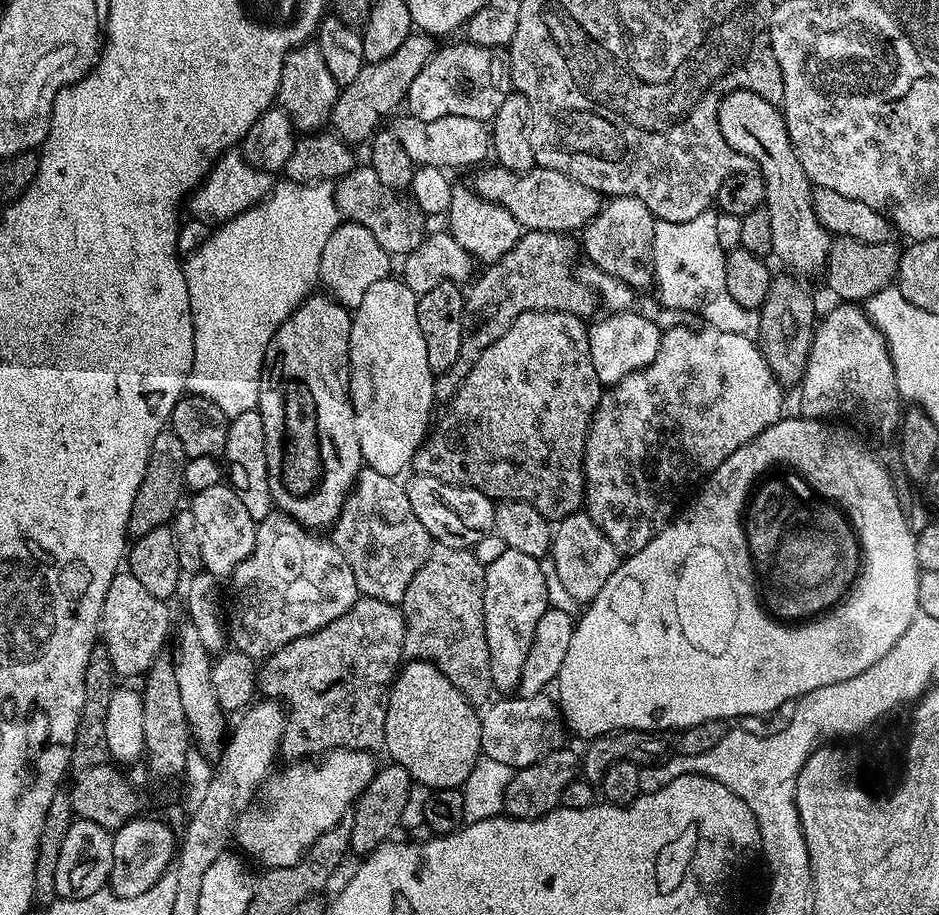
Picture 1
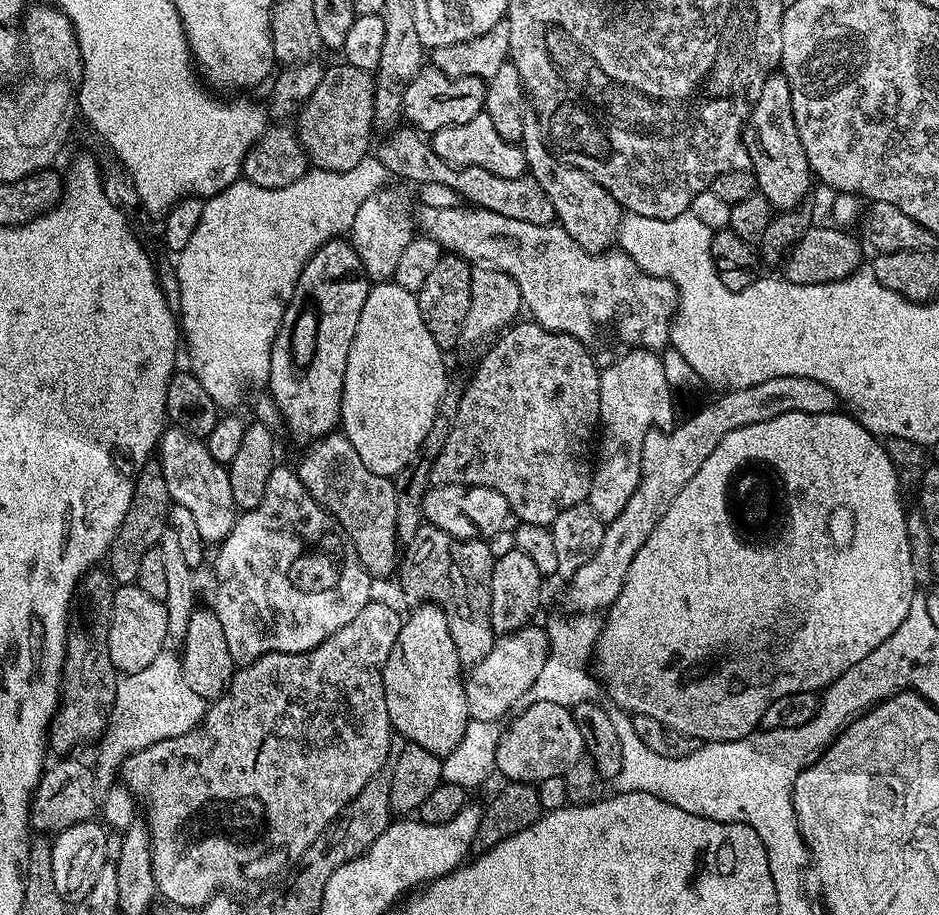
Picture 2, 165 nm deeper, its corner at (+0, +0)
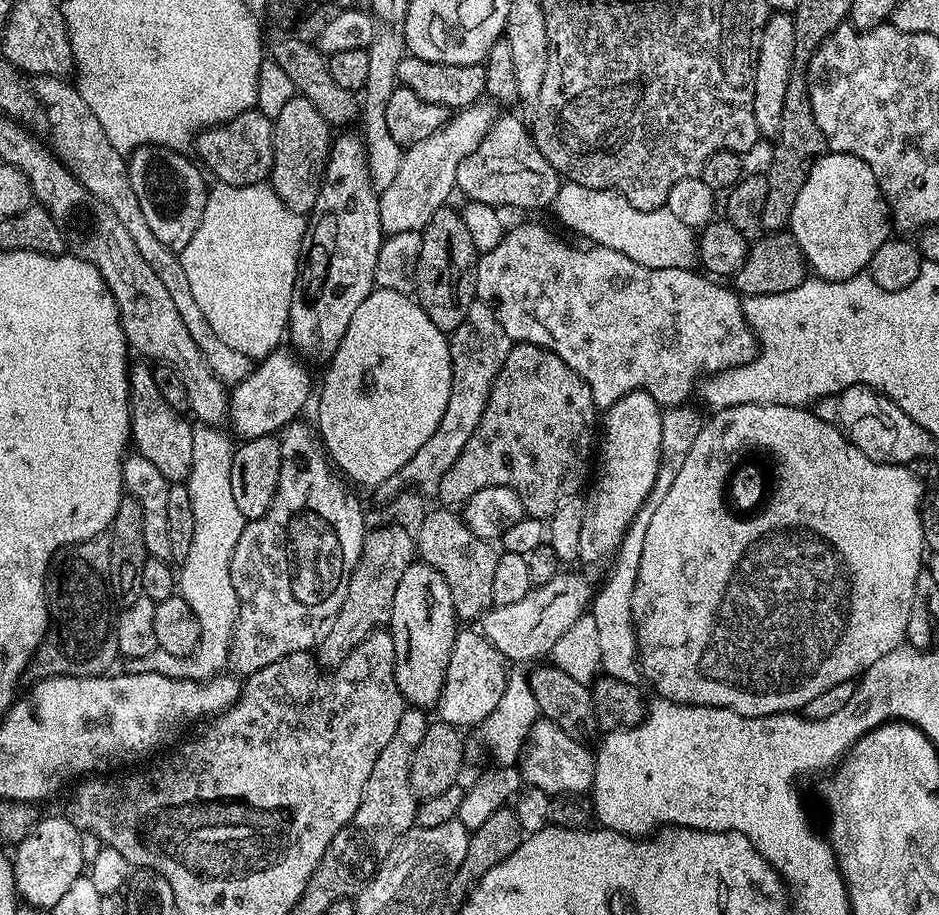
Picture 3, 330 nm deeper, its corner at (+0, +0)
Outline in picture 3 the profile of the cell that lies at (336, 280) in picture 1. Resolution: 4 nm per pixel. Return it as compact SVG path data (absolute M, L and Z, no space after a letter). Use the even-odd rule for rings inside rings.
M477 102L461 108L437 132L422 142L411 145L398 166L394 182L383 185L380 198L380 229L387 235L403 232L420 232L434 218L434 210L449 203L448 195L456 188L458 166L466 154L478 150L478 142L486 138L490 126L496 120L498 108L492 102Z

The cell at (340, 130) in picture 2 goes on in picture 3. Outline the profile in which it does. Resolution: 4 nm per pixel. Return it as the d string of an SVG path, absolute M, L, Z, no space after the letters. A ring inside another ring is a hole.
M295 94L274 117L274 166L270 177L270 186L282 198L290 210L301 214L311 213L318 202L320 184L324 180L324 167L331 154L334 139L333 129L314 110L312 103L299 94Z

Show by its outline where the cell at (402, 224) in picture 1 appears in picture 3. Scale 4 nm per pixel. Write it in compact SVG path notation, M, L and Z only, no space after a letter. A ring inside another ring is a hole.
M520 224L517 228L509 227L504 233L502 242L498 242L494 250L479 253L476 262L476 295L481 301L495 302L496 317L502 330L506 330L508 337L515 343L533 344L558 354L558 358L562 358L562 362L566 362L566 366L570 366L570 370L574 370L574 374L578 374L584 379L586 386L590 386L590 394L594 398L597 409L600 410L614 406L618 398L630 392L641 390L649 392L656 399L656 403L661 406L682 404L689 399L688 395L691 392L693 395L698 381L705 374L725 372L728 368L740 368L755 360L758 351L756 334L746 322L741 297L731 287L723 288L720 284L723 283L696 270L642 266L634 262L634 258L626 258L626 254L618 254L618 250L599 246L588 246L588 249L575 248L574 245L559 240L554 233L540 224Z

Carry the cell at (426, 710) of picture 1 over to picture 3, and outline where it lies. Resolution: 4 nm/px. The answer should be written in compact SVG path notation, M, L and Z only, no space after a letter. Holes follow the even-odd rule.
M414 562L408 567L406 574L402 574L402 579L398 581L398 590L394 593L390 631L394 638L394 678L405 701L411 707L423 710L431 709L431 704L432 707L439 705L446 678L446 666L450 660L450 650L456 641L458 617L454 610L454 598L450 598L450 586L446 586L446 578L442 578L442 574L434 570L434 566Z

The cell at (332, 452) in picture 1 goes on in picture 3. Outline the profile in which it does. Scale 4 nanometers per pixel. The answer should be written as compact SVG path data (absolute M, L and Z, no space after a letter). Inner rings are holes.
M337 135L333 139L331 154L328 156L328 162L324 167L324 180L320 184L318 202L311 210L310 223L307 225L304 233L304 244L300 248L300 265L296 271L296 285L294 286L294 294L290 302L287 335L290 338L292 336L293 345L291 344L291 347L305 361L313 362L312 360L321 360L321 362L327 362L331 360L334 353L338 350L338 346L346 334L346 326L350 326L350 318L354 318L354 310L358 310L358 306L362 306L362 302L374 291L374 262L378 262L378 250L385 235L386 233L380 229L380 198L378 188L377 185L373 184L372 175L368 169L368 149L359 135Z

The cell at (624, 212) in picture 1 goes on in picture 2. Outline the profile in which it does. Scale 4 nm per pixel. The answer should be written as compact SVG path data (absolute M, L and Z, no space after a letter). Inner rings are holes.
M531 110L525 111L519 145L524 149L527 175L533 176L538 186L546 190L546 198L550 198L550 206L554 206L555 223L564 228L566 234L588 253L609 251L619 237L622 219L622 209L617 200L601 184L594 182L590 174L570 166L550 151L544 133L540 131L536 113Z

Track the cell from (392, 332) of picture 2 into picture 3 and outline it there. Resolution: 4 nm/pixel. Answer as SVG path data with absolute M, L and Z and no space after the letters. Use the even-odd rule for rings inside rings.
M376 288L362 306L354 310L354 318L350 318L338 350L327 361L324 385L318 388L320 409L315 420L329 461L345 477L348 475L356 484L379 486L398 474L402 466L418 454L430 434L438 430L438 422L442 422L442 414L446 414L446 402L450 402L452 363L448 342L445 332L430 322L419 303L407 292Z

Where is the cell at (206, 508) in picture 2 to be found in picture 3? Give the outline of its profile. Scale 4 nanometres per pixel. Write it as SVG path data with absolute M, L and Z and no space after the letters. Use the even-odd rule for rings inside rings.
M147 363L131 365L128 373L128 406L132 410L131 443L146 462L154 462L169 482L187 481L193 457L193 425L184 421L177 409L171 408L154 382L152 368Z

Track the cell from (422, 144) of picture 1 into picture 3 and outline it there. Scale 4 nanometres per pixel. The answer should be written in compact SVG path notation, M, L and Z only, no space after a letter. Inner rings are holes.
M504 114L497 115L486 138L482 138L482 142L478 142L478 150L474 150L474 154L466 154L466 158L462 158L462 166L458 166L456 175L456 188L464 191L468 195L469 201L490 204L497 210L505 210L504 208L547 209L558 194L561 185L560 173L554 170L551 162L538 150L529 125L523 124L516 116L504 116Z

